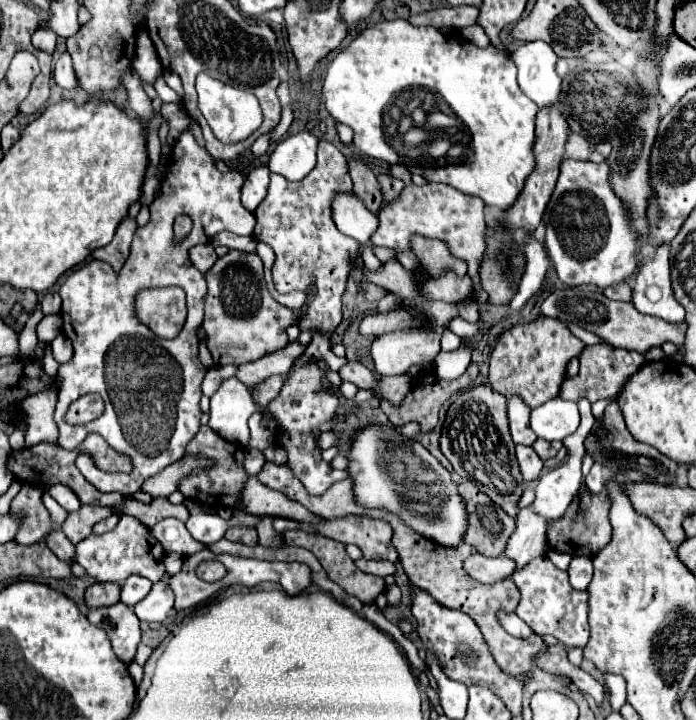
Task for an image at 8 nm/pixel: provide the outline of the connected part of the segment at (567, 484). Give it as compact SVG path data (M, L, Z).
M578 399L578 409L580 409L580 417L582 423L578 427L578 431L574 435L570 435L568 439L564 439L564 445L568 447L570 455L564 461L564 465L558 465L558 469L550 469L546 475L542 475L542 481L538 481L536 485L536 499L532 505L524 507L518 511L516 517L516 529L512 533L512 537L508 539L508 547L506 547L506 557L514 559L518 569L524 567L526 563L530 563L532 559L536 559L538 555L544 553L544 545L546 545L546 529L558 519L562 517L562 513L566 513L566 509L570 507L570 501L574 501L574 497L580 491L582 485L582 473L580 473L580 461L584 455L584 439L586 435L594 429L594 415L592 415L592 403L586 399Z

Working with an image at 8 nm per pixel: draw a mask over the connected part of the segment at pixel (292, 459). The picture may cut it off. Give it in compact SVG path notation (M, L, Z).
M314 363L308 367L296 369L292 377L286 381L286 385L282 387L280 395L268 405L270 413L282 425L282 433L278 435L276 443L288 449L288 465L292 467L294 475L302 479L302 483L311 495L322 495L338 479L346 479L346 471L332 469L328 463L324 463L320 457L320 451L314 445L318 427L326 423L338 407L336 393L324 391L320 387L320 377L322 377L322 371Z

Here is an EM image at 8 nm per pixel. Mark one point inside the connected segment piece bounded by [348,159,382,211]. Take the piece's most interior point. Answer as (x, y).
(365, 184)

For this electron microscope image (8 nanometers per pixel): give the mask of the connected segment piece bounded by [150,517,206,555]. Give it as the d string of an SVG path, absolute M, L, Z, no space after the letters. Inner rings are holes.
M162 519L150 529L152 537L164 547L164 551L174 551L178 555L192 555L196 551L206 549L203 543L192 539L188 529L178 519Z

